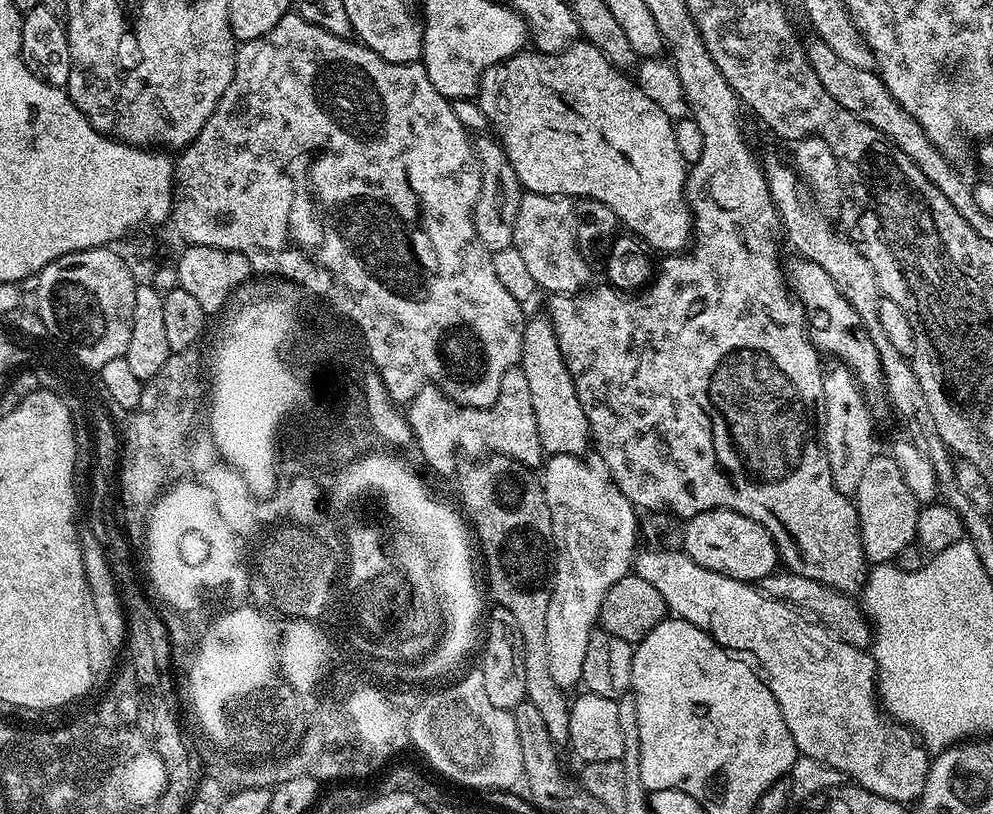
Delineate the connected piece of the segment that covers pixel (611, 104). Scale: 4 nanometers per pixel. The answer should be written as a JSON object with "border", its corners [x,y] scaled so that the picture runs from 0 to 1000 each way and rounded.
{"border":[[[591,52],[575,54],[561,65],[529,61],[489,86],[483,97],[481,127],[494,161],[508,178],[529,236],[610,248],[621,271],[654,306],[684,312],[699,290],[697,259],[689,241],[694,203],[683,184],[683,174],[679,174],[679,147],[651,118],[641,100],[639,103],[632,97],[636,96],[610,76],[607,66]]]}

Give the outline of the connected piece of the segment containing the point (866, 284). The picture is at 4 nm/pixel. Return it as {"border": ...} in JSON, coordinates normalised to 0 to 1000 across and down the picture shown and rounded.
{"border":[[[773,187],[765,194],[766,205],[772,219],[772,229],[776,236],[777,247],[781,251],[782,264],[787,279],[792,283],[795,297],[800,302],[801,310],[807,318],[820,321],[828,332],[836,339],[836,344],[844,353],[861,383],[865,386],[867,398],[870,399],[877,413],[881,429],[884,430],[886,448],[889,452],[890,479],[893,479],[897,494],[903,509],[912,517],[913,534],[922,552],[931,557],[944,587],[945,607],[953,604],[951,595],[963,593],[963,574],[960,559],[951,543],[949,536],[942,525],[941,512],[934,500],[933,489],[930,488],[927,471],[918,455],[913,439],[904,434],[904,430],[893,418],[888,400],[884,396],[884,376],[887,365],[880,342],[879,329],[865,303],[856,299],[845,284],[837,278],[833,265],[825,252],[817,242],[817,237],[810,230],[809,222],[801,211],[801,208],[793,199],[788,199],[781,187]]]}

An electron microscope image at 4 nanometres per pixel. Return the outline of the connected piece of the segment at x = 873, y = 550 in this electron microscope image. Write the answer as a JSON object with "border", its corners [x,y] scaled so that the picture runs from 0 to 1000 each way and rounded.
{"border":[[[883,558],[876,563],[867,590],[860,606],[860,618],[864,641],[870,687],[875,694],[893,693],[901,689],[909,674],[920,667],[924,651],[924,634],[928,619],[912,597],[912,587],[904,577],[904,571],[896,558]]]}

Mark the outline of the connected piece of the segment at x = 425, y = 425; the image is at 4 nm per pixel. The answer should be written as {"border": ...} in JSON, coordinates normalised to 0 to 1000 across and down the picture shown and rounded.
{"border":[[[523,450],[510,455],[506,464],[506,479],[502,489],[491,501],[467,501],[464,496],[457,495],[443,477],[434,474],[423,477],[421,484],[411,493],[409,510],[418,549],[423,549],[427,565],[439,580],[451,585],[460,579],[459,554],[464,550],[467,555],[475,558],[503,558],[513,560],[523,570],[540,572],[549,564],[550,557],[546,543],[542,538],[542,517],[538,515],[538,499],[534,490],[534,469],[530,469],[530,459],[526,459]]]}

